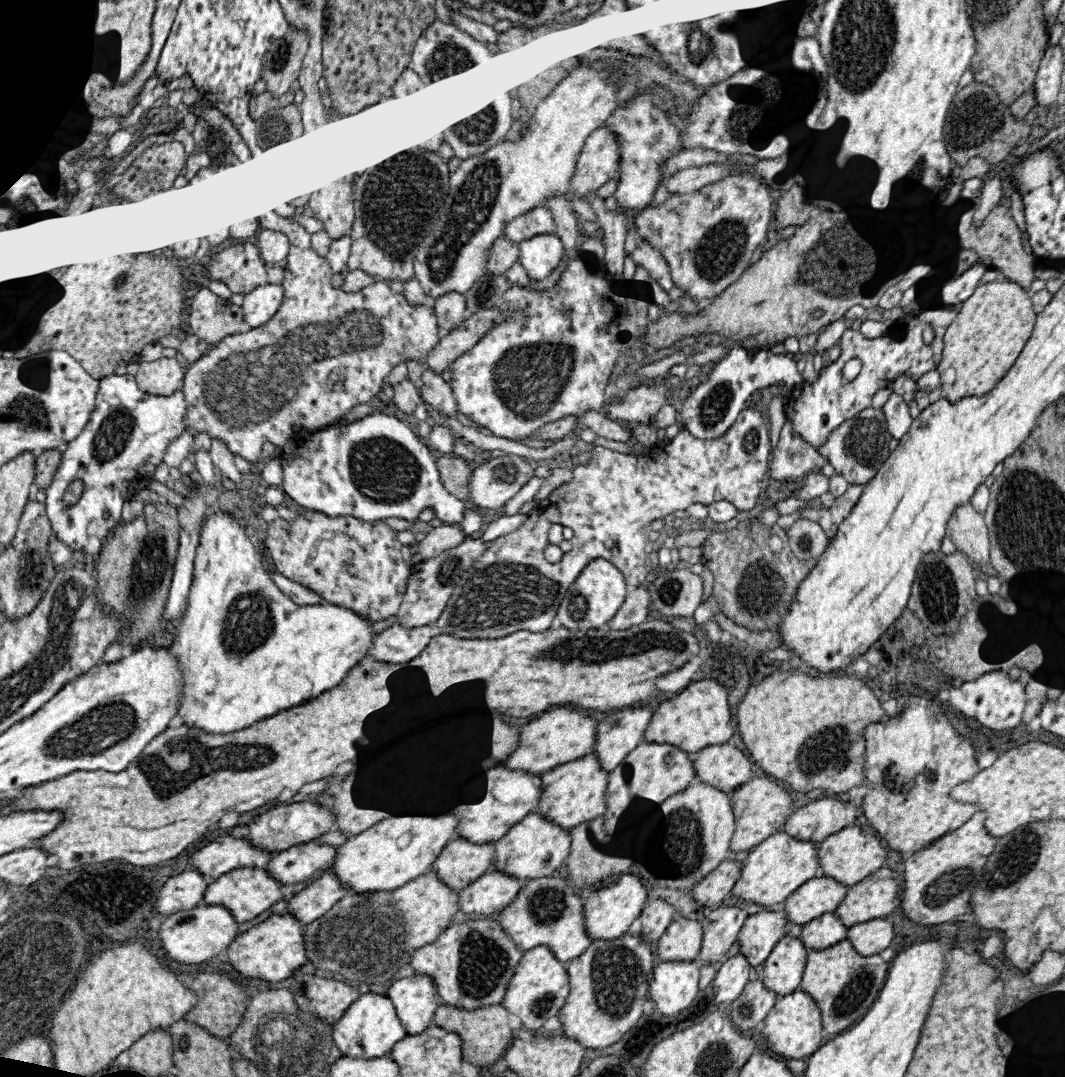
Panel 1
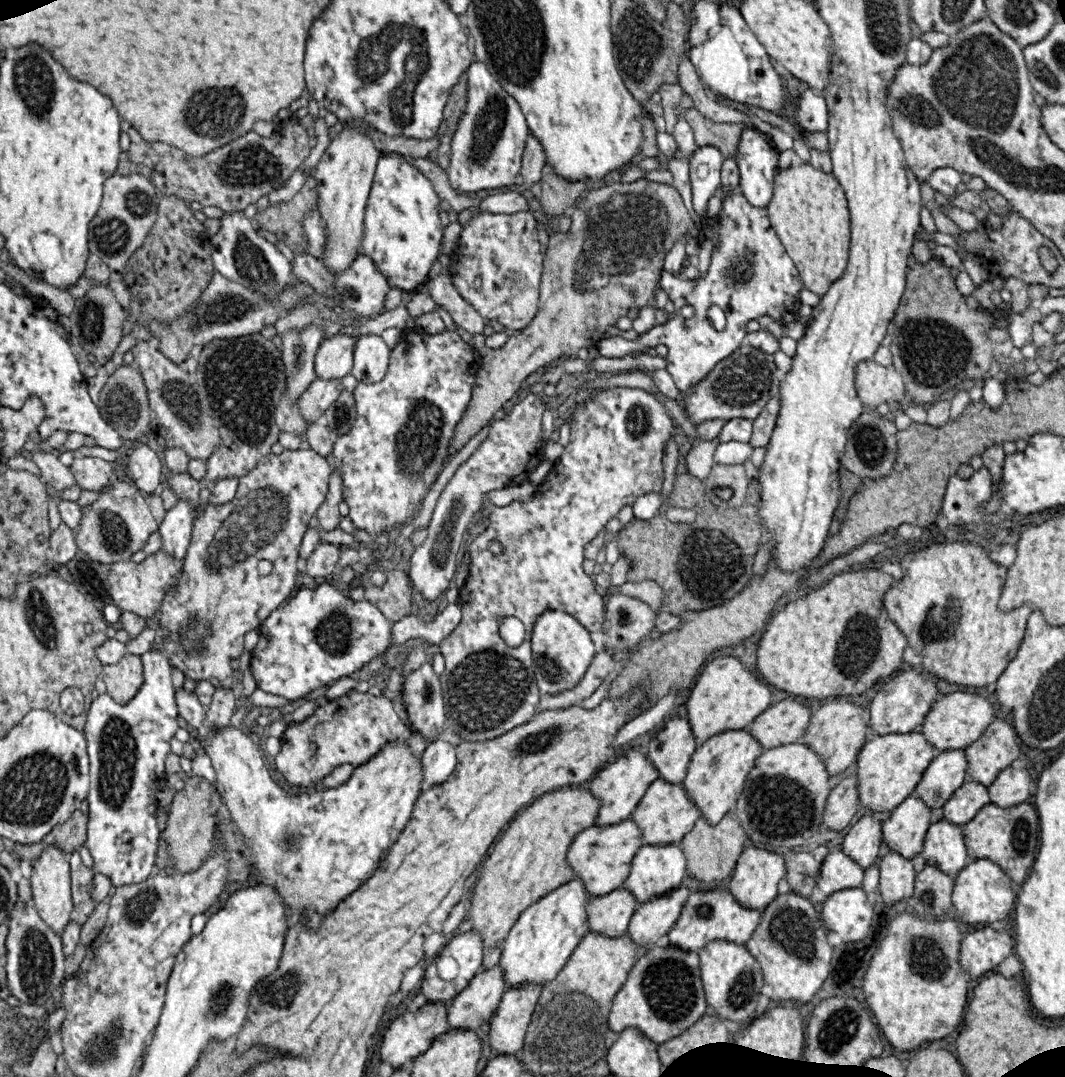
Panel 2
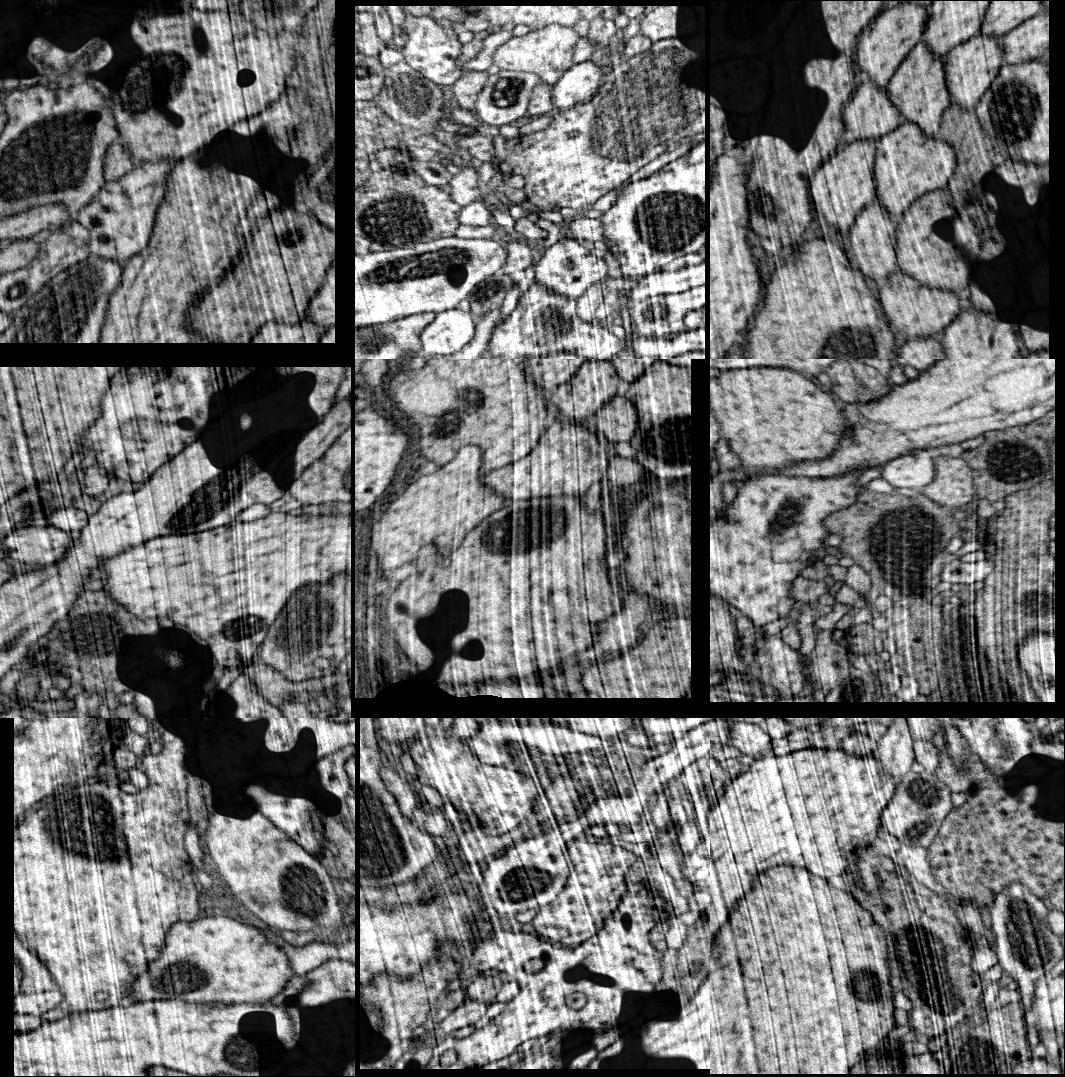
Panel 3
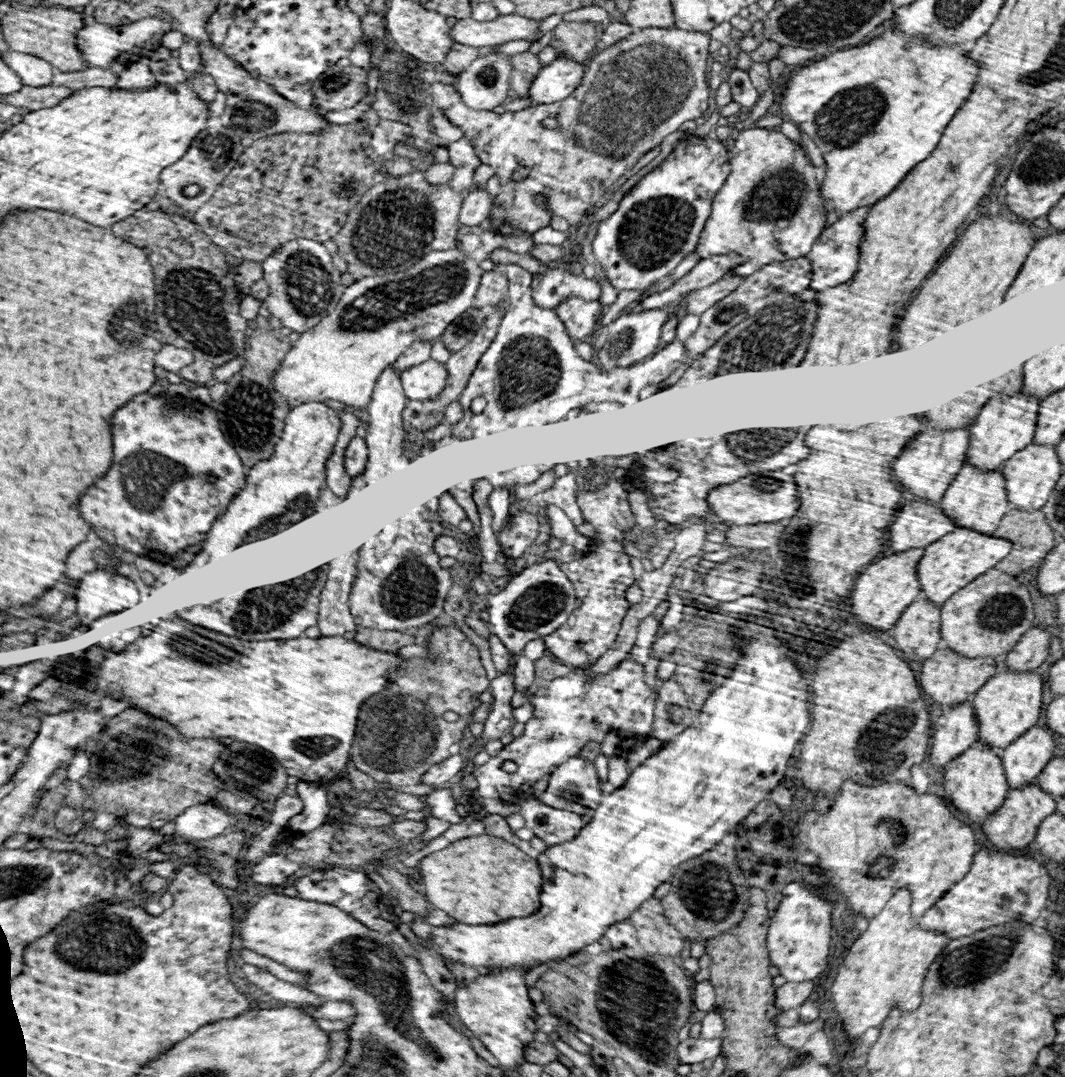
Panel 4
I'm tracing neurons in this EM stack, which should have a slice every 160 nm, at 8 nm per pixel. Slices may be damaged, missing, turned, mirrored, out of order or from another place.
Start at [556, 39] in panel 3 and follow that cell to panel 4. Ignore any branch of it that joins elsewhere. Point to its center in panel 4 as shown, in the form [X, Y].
[466, 31]

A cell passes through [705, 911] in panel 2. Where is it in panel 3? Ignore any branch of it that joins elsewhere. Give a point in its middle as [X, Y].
[1020, 117]

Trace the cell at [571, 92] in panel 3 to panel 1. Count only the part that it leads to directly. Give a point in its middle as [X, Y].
[259, 305]

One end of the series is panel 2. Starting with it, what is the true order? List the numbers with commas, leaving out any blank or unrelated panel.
2, 1, 4, 3

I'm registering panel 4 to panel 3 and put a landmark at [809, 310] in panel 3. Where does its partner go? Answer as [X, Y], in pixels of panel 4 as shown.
[861, 691]

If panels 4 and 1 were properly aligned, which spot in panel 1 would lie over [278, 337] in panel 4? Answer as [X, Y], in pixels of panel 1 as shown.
[524, 95]

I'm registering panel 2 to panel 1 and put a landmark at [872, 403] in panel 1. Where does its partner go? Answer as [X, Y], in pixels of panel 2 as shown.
[743, 341]

